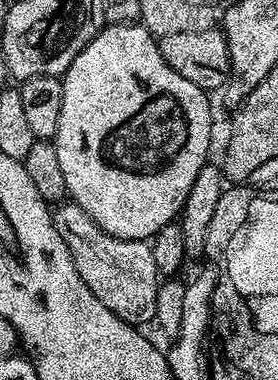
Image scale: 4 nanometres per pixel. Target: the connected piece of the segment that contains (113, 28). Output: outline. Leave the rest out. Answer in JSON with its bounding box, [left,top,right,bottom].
[53,23,211,241]

